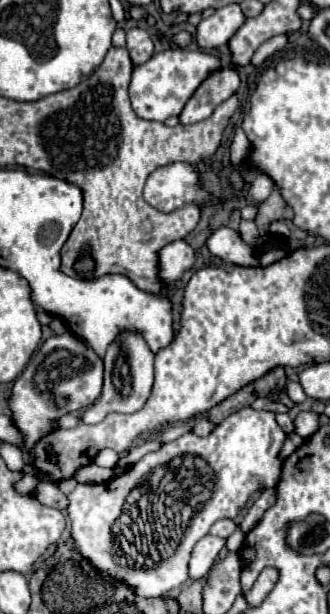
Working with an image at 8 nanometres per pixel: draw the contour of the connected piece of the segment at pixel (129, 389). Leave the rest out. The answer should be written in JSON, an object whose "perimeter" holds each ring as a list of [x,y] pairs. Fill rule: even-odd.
{"perimeter":[[[122,330],[106,350],[104,364],[104,394],[94,402],[94,406],[98,406],[98,410],[110,412],[120,410],[122,414],[132,414],[140,410],[146,404],[154,382],[154,354],[148,348],[144,336],[140,332]]]}

